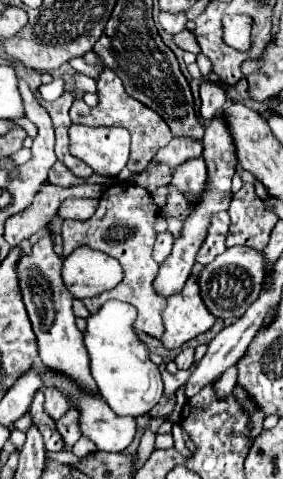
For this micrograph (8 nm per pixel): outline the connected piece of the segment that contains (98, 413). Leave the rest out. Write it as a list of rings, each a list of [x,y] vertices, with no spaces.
[[[45,370],[43,382],[59,384],[63,392],[71,392],[71,398],[79,400],[79,412],[81,420],[79,426],[83,428],[83,434],[89,436],[95,446],[103,452],[125,452],[125,448],[133,442],[137,424],[133,416],[119,416],[115,414],[107,402],[103,402],[99,396],[79,396],[67,380],[59,380],[59,376],[51,376],[51,372]]]

